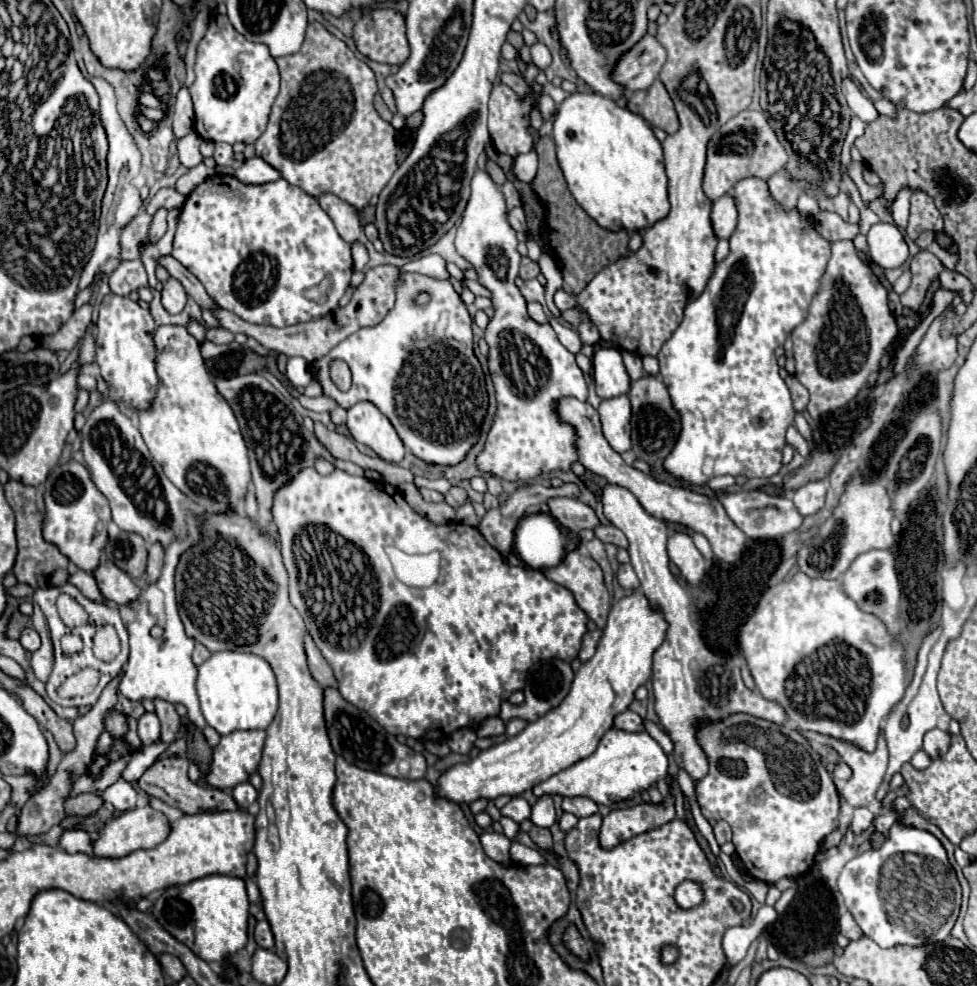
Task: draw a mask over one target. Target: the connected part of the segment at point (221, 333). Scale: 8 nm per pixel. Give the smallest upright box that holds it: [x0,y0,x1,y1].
[206,328,234,344]

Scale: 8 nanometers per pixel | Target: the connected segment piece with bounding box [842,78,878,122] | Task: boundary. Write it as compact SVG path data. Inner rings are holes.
M844 80L842 82L842 92L846 96L846 102L850 106L850 110L864 122L874 122L878 118L878 110L874 108L872 100L852 82L852 80Z

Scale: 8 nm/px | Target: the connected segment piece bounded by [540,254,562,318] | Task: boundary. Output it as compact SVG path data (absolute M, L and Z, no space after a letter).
M548 254L542 256L540 268L542 268L542 274L546 276L546 304L548 304L548 308L552 310L552 314L556 318L561 317L562 312L554 306L554 292L558 288L562 288L562 272L560 272L556 260L552 256L548 256Z

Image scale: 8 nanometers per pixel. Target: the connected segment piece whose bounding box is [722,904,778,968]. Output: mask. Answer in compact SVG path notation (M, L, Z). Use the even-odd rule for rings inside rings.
M762 906L752 922L728 928L724 938L722 938L722 948L726 956L726 966L734 968L748 952L750 944L764 932L764 928L778 918L776 910L772 906Z

